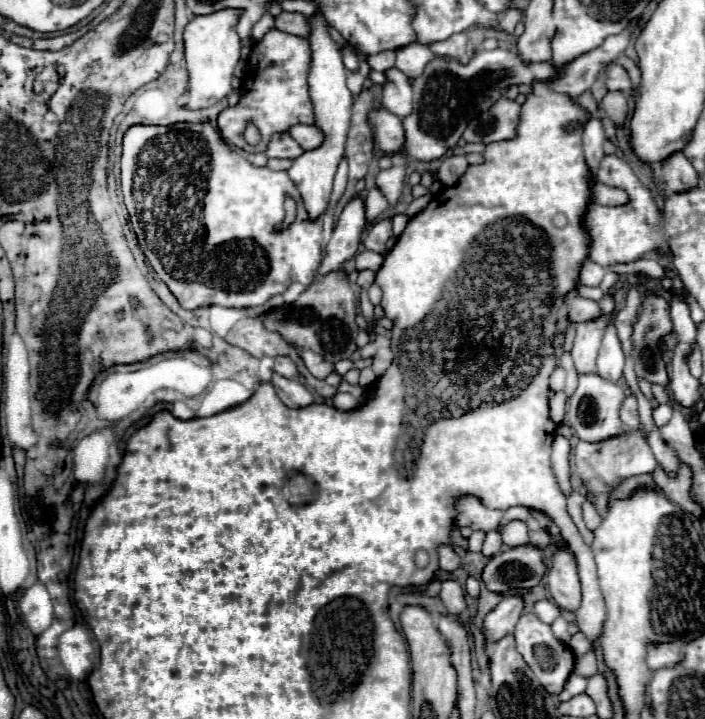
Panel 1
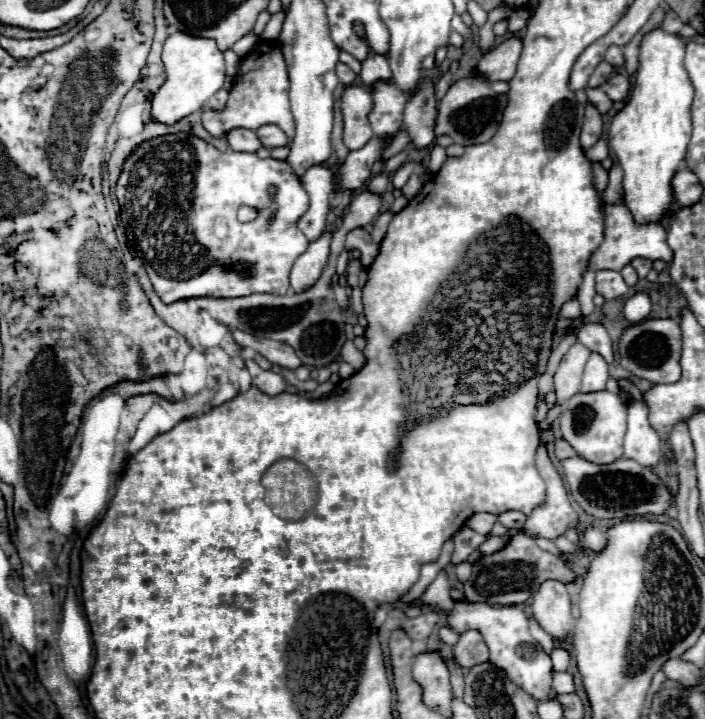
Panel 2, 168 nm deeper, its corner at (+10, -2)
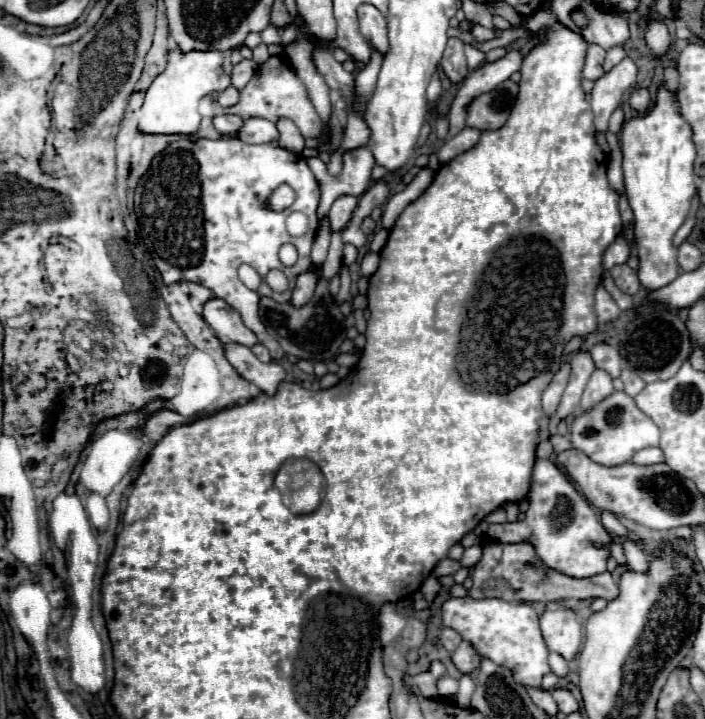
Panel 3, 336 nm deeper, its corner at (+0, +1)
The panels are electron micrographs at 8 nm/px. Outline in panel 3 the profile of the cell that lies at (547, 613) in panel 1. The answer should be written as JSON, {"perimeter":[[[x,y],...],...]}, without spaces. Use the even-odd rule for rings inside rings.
{"perimeter":[[[549,653],[549,665],[551,665],[551,671],[553,671],[555,675],[567,677],[567,673],[569,673],[569,663],[567,663],[563,657],[559,657],[559,653]]]}

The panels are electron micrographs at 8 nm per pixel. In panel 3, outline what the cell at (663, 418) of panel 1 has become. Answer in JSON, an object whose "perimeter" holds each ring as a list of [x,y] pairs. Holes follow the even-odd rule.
{"perimeter":[[[647,447],[647,449],[641,449],[639,453],[635,453],[631,461],[639,463],[639,465],[655,465],[655,463],[663,461],[663,451],[659,447]]]}

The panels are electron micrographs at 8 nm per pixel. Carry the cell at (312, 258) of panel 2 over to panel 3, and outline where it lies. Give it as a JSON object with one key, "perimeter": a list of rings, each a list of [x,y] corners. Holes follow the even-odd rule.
{"perimeter":[[[309,267],[305,273],[301,273],[301,275],[297,277],[297,285],[295,285],[291,303],[293,303],[295,307],[305,305],[305,303],[313,297],[313,291],[315,291],[315,287],[317,287],[317,281],[319,281],[319,273],[317,273],[315,267]]]}

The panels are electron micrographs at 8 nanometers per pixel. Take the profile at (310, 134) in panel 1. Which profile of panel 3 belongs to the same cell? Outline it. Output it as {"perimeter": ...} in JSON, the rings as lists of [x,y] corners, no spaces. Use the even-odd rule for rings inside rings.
{"perimeter":[[[249,119],[239,131],[239,139],[245,143],[271,143],[279,139],[279,131],[273,121]]]}

